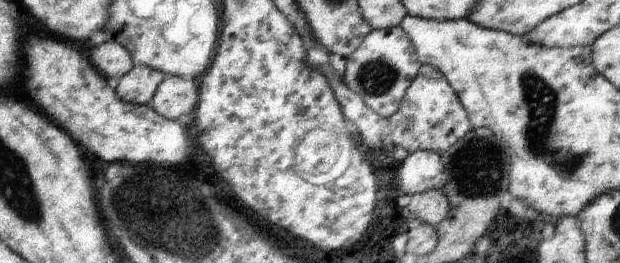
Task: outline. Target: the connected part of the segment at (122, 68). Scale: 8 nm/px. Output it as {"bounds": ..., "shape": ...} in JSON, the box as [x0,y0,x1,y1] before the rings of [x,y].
{"bounds":[90,42,135,79],"shape":[[[105,42],[101,46],[95,46],[90,62],[106,79],[124,77],[135,66],[129,53],[116,42]]]}

